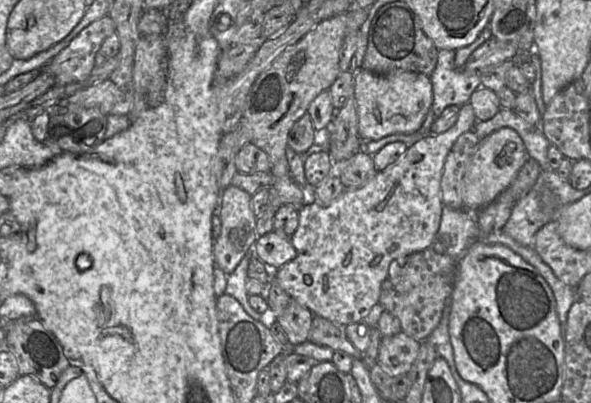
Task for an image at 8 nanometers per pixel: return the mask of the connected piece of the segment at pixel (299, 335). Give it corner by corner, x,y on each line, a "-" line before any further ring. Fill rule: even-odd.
291,299
290,304
277,318
286,333
290,348
309,340
313,317
314,314
309,309

